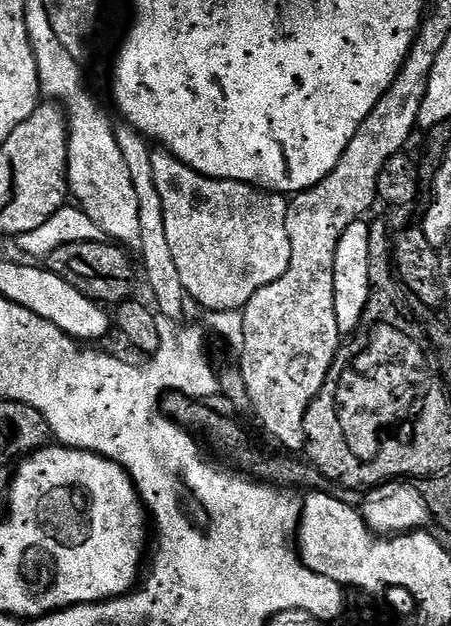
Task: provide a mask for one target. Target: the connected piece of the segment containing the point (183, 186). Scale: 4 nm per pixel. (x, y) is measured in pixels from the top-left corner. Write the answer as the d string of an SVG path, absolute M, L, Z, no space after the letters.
M161 147L150 154L152 177L164 203L164 231L168 234L168 247L176 268L180 271L180 283L184 283L186 296L191 302L199 301L211 314L233 313L245 309L246 304L268 283L276 283L288 271L292 259L292 243L288 239L288 207L290 201L281 193L263 191L242 181L221 181L205 177L200 171L188 167Z

